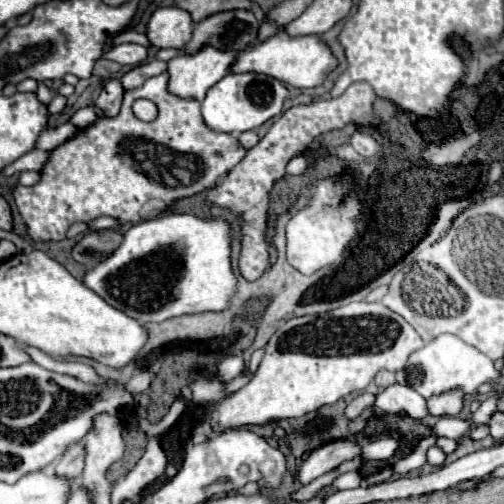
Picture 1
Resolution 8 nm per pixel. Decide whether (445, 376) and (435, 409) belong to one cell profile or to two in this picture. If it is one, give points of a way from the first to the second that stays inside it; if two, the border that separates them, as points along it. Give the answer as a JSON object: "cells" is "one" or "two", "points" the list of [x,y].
{"cells":"two","points":[[427,399],[432,398],[436,395],[441,395],[443,394],[443,392],[454,390],[455,388],[460,388],[464,392],[464,395],[466,397]]}

